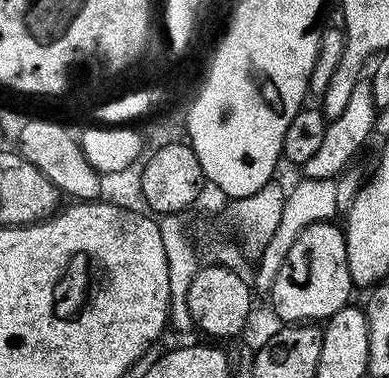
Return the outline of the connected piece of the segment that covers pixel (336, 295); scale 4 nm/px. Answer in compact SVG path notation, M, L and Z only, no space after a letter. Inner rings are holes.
M317 221L308 224L307 227L297 233L296 239L290 245L290 249L284 258L284 264L280 267L278 277L274 277L274 285L270 292L272 307L276 310L276 315L284 325L294 323L314 323L332 319L336 313L349 306L348 299L354 292L354 284L350 277L350 265L348 264L348 254L346 253L346 241L343 230L332 221Z

